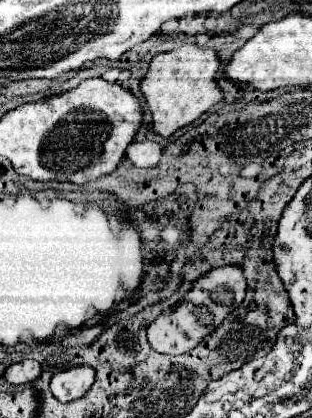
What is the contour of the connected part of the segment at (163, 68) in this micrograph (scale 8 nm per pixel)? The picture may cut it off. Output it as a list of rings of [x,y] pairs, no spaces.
[[[186,43],[172,51],[158,53],[152,59],[148,73],[140,83],[140,89],[148,101],[150,111],[152,111],[154,131],[168,137],[176,129],[196,121],[212,105],[220,103],[224,95],[216,81],[218,69],[220,69],[220,59],[218,59],[216,51],[202,49],[196,43]]]

